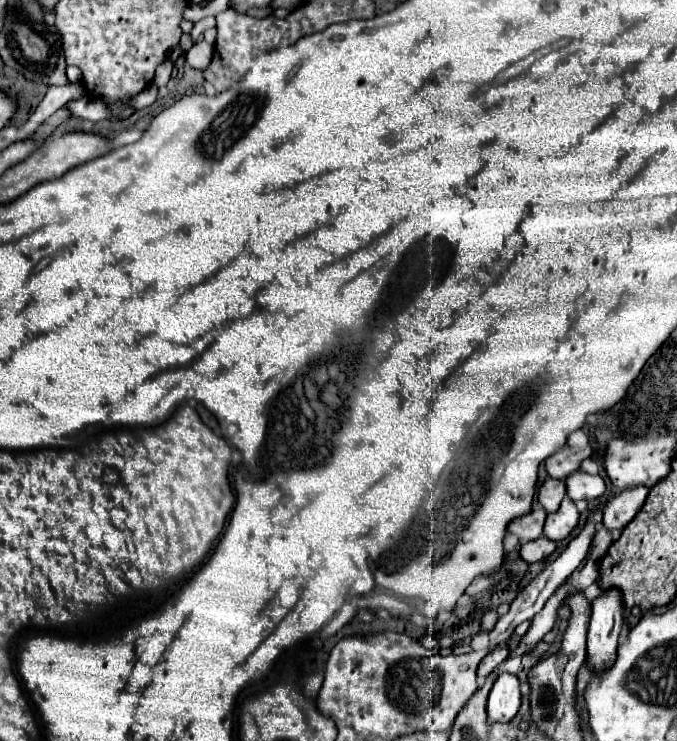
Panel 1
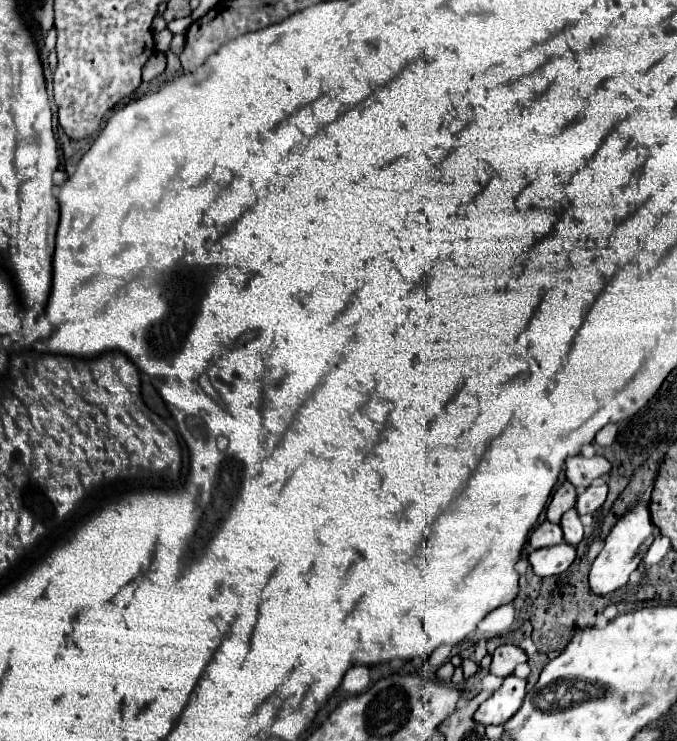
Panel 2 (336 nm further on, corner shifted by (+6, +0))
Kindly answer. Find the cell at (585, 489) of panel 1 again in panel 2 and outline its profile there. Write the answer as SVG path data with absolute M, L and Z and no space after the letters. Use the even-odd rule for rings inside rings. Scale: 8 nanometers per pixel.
M595 482L591 484L589 488L585 488L579 496L577 496L577 512L579 514L589 514L589 512L595 512L597 508L601 508L601 504L605 502L607 498L607 484L603 482Z

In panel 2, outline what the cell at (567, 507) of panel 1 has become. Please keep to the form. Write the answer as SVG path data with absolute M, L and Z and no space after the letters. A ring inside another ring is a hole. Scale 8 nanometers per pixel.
M567 510L561 518L561 528L563 528L563 536L565 536L565 542L567 544L573 544L577 546L583 538L583 524L579 520L579 514L577 510Z

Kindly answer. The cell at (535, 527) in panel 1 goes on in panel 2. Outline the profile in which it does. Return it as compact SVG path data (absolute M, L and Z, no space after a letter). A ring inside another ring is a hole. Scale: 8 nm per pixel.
M549 520L541 522L529 536L529 544L533 550L537 548L545 548L545 546L553 546L559 544L563 540L563 530L559 524L551 524Z

